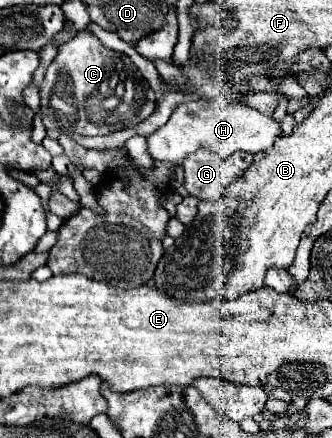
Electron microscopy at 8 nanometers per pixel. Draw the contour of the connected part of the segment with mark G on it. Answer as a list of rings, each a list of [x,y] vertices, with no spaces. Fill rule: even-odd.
[[[197,149],[183,161],[183,185],[189,191],[189,195],[215,201],[223,195],[223,189],[233,179],[237,179],[251,163],[253,155],[245,151],[235,151],[233,155],[223,159],[209,149]]]

